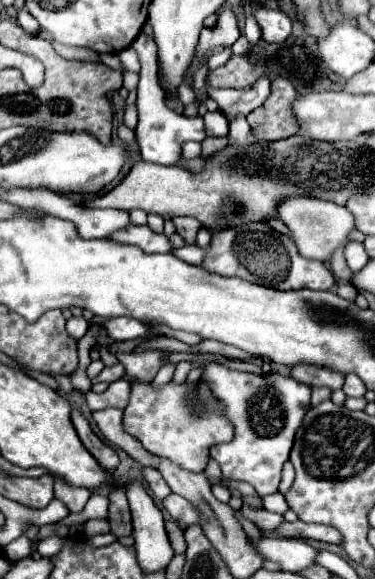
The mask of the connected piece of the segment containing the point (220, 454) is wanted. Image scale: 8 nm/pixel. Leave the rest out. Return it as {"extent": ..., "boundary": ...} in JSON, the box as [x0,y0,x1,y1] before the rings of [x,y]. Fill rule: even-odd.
{"extent":[203,364,311,496],"boundary":[[[205,364],[205,374],[203,380],[211,386],[213,394],[223,400],[227,418],[235,426],[235,438],[227,444],[217,444],[211,448],[211,458],[221,466],[221,472],[225,478],[231,480],[243,480],[249,482],[259,496],[267,496],[279,490],[281,482],[281,470],[283,462],[289,460],[289,452],[293,448],[293,438],[297,428],[301,426],[301,420],[309,408],[309,396],[311,388],[307,384],[301,384],[293,380],[291,376],[281,376],[281,374],[267,374],[267,376],[257,376],[257,374],[245,374],[237,370],[229,370],[219,364]]]}

